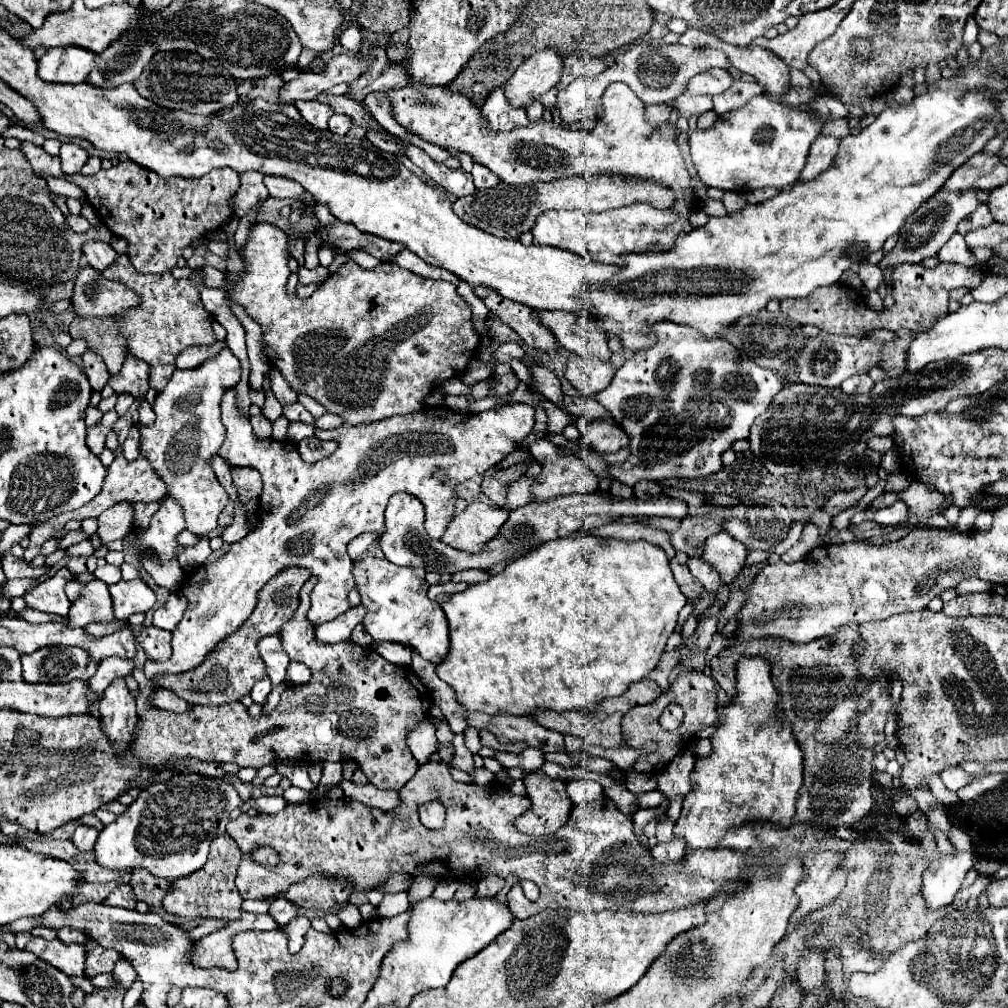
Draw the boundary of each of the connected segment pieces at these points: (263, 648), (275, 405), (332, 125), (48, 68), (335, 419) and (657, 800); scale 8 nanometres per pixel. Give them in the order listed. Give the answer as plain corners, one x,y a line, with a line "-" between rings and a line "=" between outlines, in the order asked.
272,635
272,637
264,637
260,643
258,643
258,649
260,649
260,655
266,663
266,671
268,671
268,677
272,681
272,687
278,687
280,683
284,683
284,675
286,675
286,667
290,663
286,651
282,649
282,641
278,635
=
268,391
266,395
266,403
264,403
264,409
262,409
262,415
270,421
276,421
278,417
282,417
282,405
274,399
272,391
=
334,115
334,117
330,119
330,123
328,123
328,129
330,129
332,133
346,135
348,129
350,129
350,125
352,125
352,121
350,121
346,115
=
56,47
38,59
38,77
46,83
82,83
94,69
94,53
80,47
=
326,413
320,419
316,419
316,427
320,427
320,429
336,429
340,423
344,423
344,419
340,415
332,415
332,413
=
650,791
650,793
638,795
638,807
658,807
664,801
666,801
666,797
660,791

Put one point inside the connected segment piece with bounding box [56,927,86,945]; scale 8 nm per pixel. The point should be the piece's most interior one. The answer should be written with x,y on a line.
65,935

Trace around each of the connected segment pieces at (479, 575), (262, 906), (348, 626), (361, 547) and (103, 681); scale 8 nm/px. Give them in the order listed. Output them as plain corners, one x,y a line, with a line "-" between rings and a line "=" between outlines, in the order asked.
468,569
454,573
451,581
454,583
465,582
467,584
476,584
485,582
491,577
490,571
483,571
478,569
=
246,899
242,903
242,911
248,911
248,913
266,913
270,903
272,903
272,899
=
360,603
358,607
348,609
346,613
338,615
336,619
318,625
318,627
316,627
316,637
318,637
318,641
322,641
322,643
348,641
352,629
354,629
358,623
362,623
364,615
366,615
366,607
=
364,533
364,535
358,535
356,539
353,539
348,547
348,554
353,561
358,559
358,555
362,555
367,551
366,547
369,547
371,543
376,541
376,533
=
118,657
104,659
100,663
96,675
88,681
90,683
90,689
102,693
116,677
124,679
124,677
132,675
132,671
134,671
134,661
132,659
118,659

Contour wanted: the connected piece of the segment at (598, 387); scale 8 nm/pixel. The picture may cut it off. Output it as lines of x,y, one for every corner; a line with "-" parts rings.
570,355
564,375
572,387
576,387
584,397
590,397
608,387
614,369
610,363
602,363
600,359

